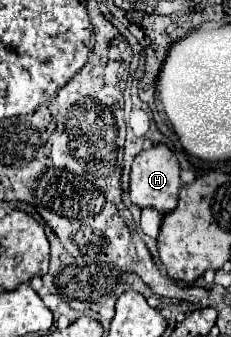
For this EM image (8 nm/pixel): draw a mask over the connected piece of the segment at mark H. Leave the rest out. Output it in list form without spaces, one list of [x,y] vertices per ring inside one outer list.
[[[156,144],[150,150],[142,150],[132,164],[130,172],[130,200],[140,208],[156,208],[162,214],[168,214],[178,204],[178,190],[180,190],[180,166],[178,158],[170,152],[166,144]]]

